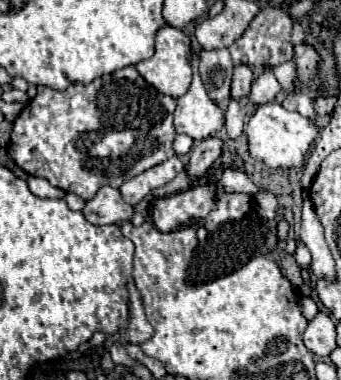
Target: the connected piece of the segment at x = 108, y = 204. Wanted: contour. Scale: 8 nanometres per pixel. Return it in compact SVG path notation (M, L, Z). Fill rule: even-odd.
M105 185L91 201L87 201L83 215L93 225L111 225L129 221L133 217L133 207L121 199L117 189Z

